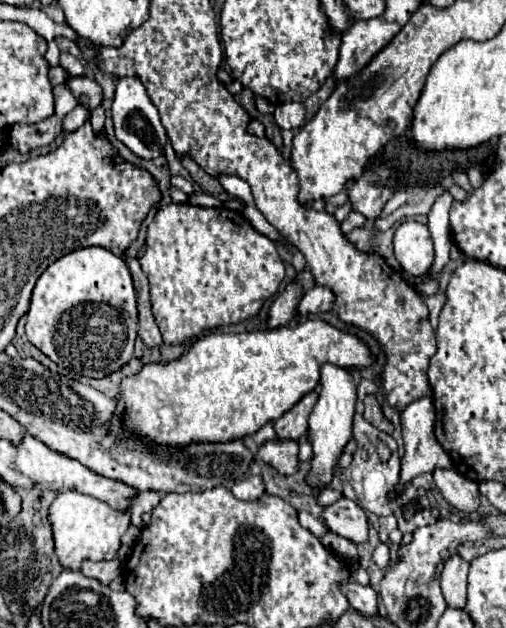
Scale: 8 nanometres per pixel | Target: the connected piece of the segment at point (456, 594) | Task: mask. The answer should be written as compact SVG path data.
M452 554L444 564L444 570L440 576L440 588L442 588L446 602L452 608L464 608L466 606L468 568L470 568L470 564L458 554Z

